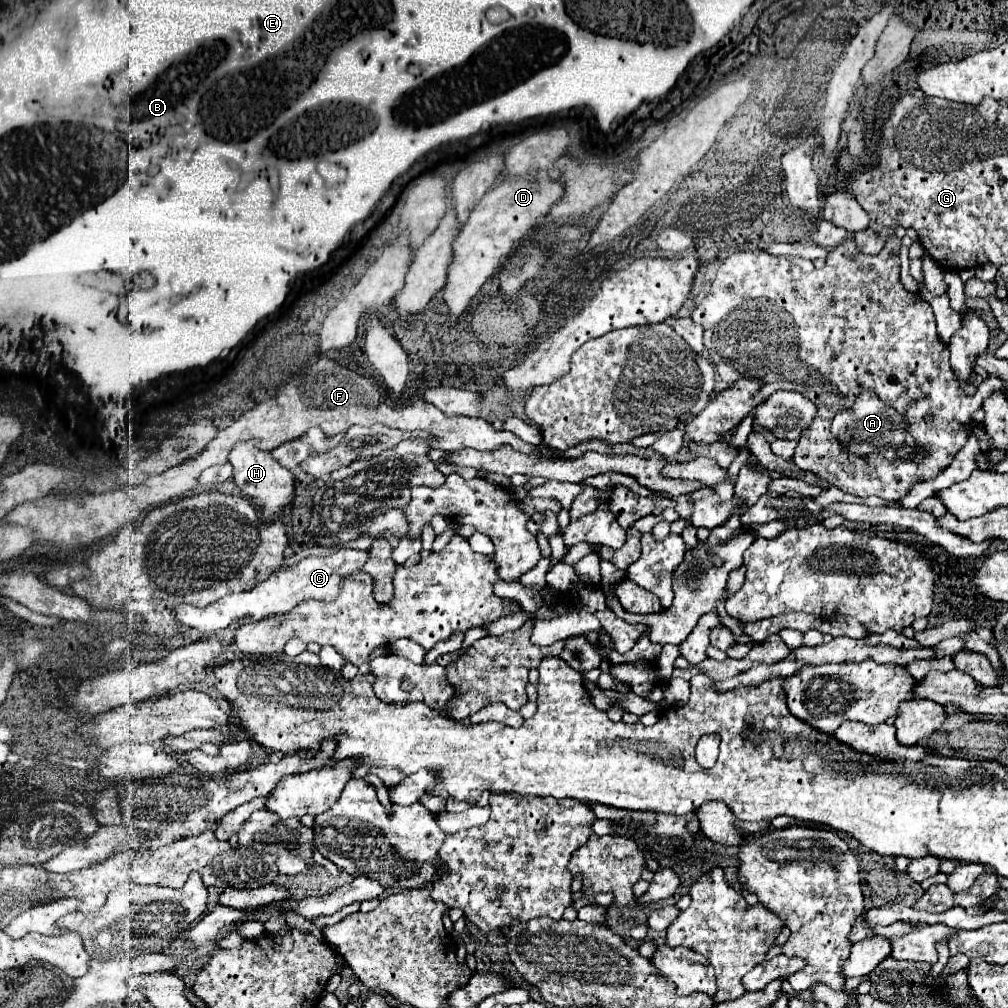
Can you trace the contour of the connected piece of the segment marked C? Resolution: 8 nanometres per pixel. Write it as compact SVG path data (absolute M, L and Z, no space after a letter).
M346 548L338 550L336 554L332 554L328 558L308 556L308 558L300 560L298 564L294 564L290 568L276 570L270 578L260 582L254 590L240 592L240 594L228 594L228 596L220 598L218 602L214 602L206 608L196 608L196 606L190 606L190 604L182 604L174 612L176 612L178 620L184 622L186 626L196 628L200 632L216 634L218 630L224 630L230 624L234 624L234 622L238 622L246 616L250 616L252 620L262 620L268 614L288 614L292 608L296 608L298 604L302 604L306 600L330 602L340 592L342 576L360 570L366 560L368 560L368 552L364 552L364 550L346 550Z

